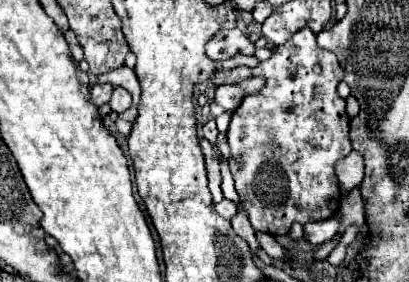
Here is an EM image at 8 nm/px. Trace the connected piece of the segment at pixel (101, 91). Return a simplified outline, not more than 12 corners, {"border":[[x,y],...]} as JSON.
{"border":[[94,84],[90,100],[96,106],[110,100],[112,84]]}

